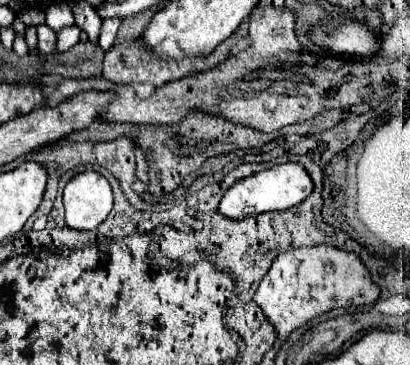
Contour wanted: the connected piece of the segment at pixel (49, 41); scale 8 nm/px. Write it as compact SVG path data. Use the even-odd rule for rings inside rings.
M39 24L37 26L37 36L39 36L39 56L45 58L47 54L55 52L55 40L57 40L57 34L45 26L45 24Z

